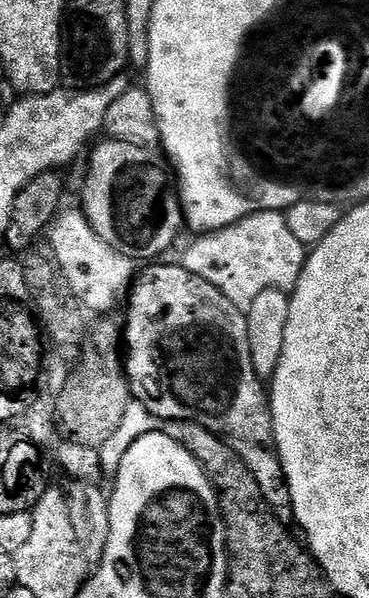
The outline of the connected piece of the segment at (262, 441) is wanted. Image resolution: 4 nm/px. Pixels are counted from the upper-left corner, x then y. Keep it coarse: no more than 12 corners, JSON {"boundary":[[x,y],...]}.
{"boundary":[[160,261],[126,295],[122,362],[160,421],[219,435],[291,524],[248,316]]}

